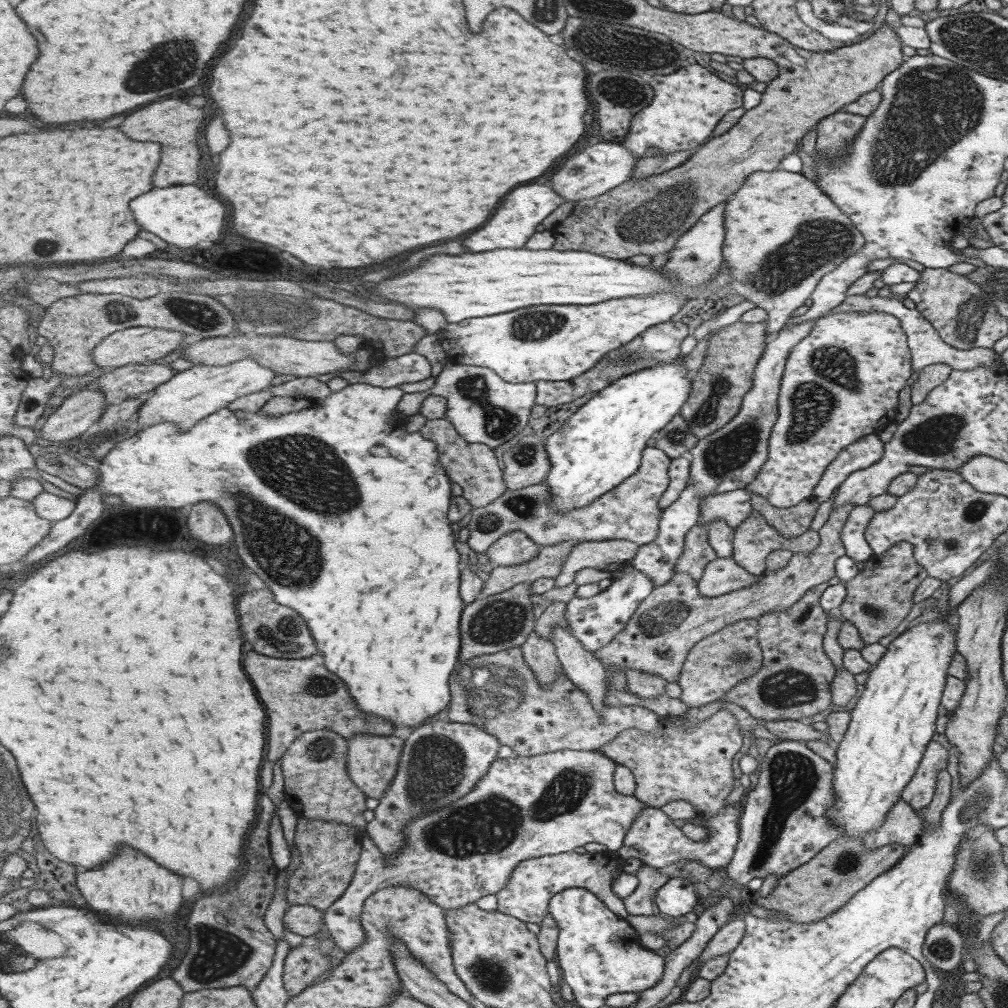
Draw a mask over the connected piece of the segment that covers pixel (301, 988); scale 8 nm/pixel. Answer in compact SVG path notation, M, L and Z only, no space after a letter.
M305 940L291 950L284 965L284 984L290 997L299 996L326 976L332 959L325 958L313 940Z

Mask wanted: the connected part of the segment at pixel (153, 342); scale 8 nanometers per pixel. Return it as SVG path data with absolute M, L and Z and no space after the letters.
M131 327L125 330L114 332L113 335L103 339L97 347L93 348L94 361L101 370L121 368L122 366L134 364L149 364L157 358L169 356L172 350L182 347L185 332L169 328L153 327Z

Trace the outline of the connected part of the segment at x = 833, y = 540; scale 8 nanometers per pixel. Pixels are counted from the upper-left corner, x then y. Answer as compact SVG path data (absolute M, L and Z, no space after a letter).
M847 503L832 508L829 518L819 530L820 542L815 545L814 550L792 554L788 564L773 573L763 572L751 587L711 598L698 593L698 586L689 574L676 574L665 587L655 588L641 603L626 630L617 635L609 646L598 650L596 657L605 665L606 670L610 670L612 666L624 672L632 668L662 676L668 682L678 682L690 650L699 640L738 620L757 620L764 612L785 610L807 590L833 578L834 562L845 554L840 532L852 509Z

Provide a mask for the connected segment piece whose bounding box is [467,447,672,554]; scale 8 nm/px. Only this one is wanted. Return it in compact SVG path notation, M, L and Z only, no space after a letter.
M647 448L643 454L642 467L626 483L603 495L599 501L567 513L555 511L554 492L547 482L519 490L508 490L492 504L474 508L467 525L468 546L473 551L486 554L494 542L513 531L526 532L539 546L571 539L579 543L632 540L640 545L649 544L660 535L665 514L661 498L670 488L671 464L672 459L662 449Z

